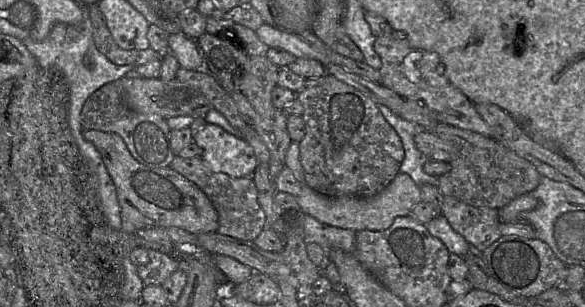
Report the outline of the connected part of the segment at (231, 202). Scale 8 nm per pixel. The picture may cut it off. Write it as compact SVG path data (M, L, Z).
M176 155L169 166L195 183L210 199L218 214L218 232L240 240L254 241L268 227L266 214L258 200L258 189L251 176L234 178L213 171L201 158L182 158Z

